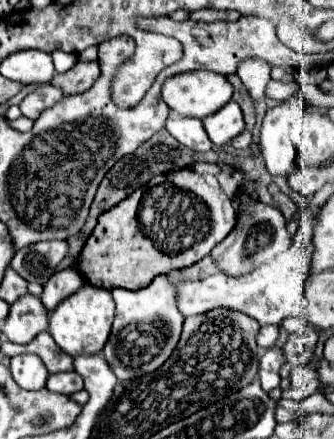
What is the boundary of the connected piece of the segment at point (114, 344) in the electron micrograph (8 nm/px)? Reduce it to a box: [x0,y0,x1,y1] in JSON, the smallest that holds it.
[104,276,184,380]

